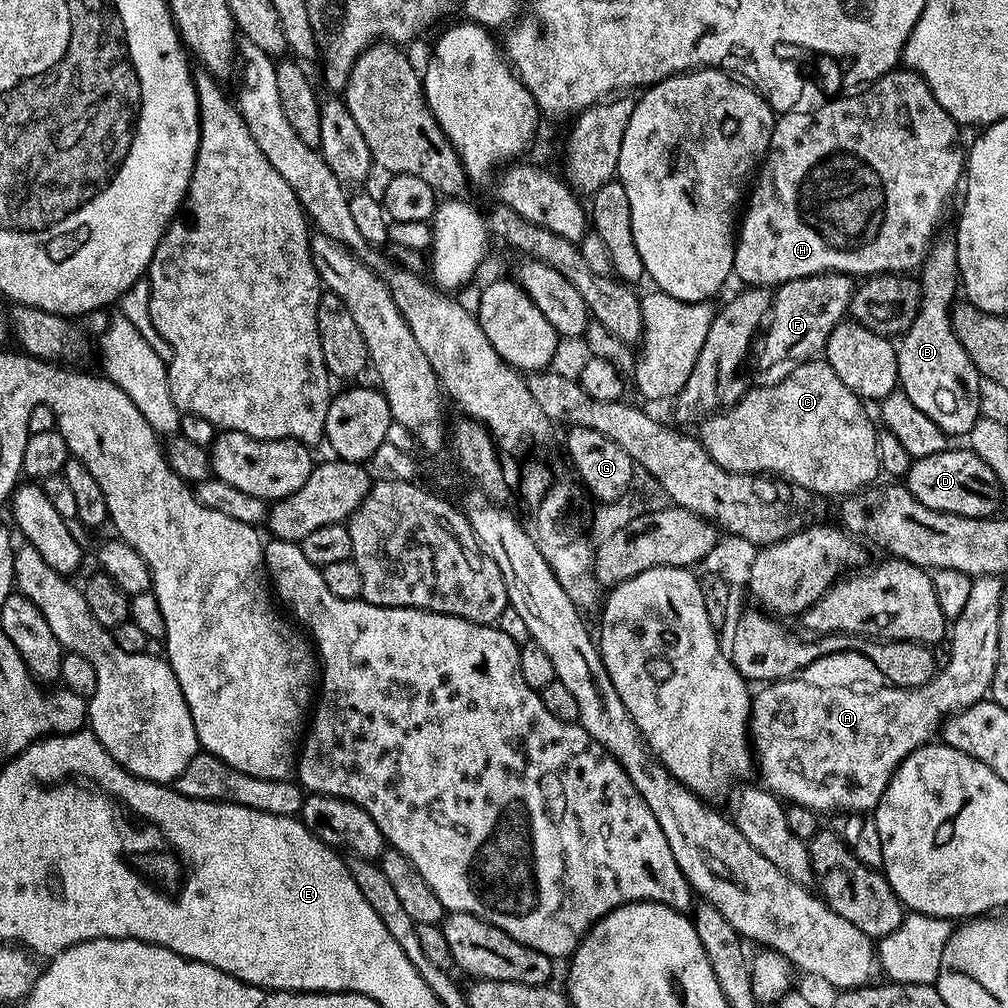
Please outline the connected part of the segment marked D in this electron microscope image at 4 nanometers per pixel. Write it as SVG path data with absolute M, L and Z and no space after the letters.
M945 450L938 454L915 457L906 477L906 486L922 506L930 506L930 510L949 512L959 516L996 516L999 513L1002 497L1000 494L1000 483L971 450L965 452L952 452Z

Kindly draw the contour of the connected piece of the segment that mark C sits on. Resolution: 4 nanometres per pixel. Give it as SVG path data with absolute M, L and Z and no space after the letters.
M813 358L797 363L795 367L791 369L791 371L792 370L793 372L790 373L789 376L782 377L781 380L777 382L777 384L772 384L769 386L769 388L756 388L756 386L749 387L748 391L744 393L744 397L742 397L741 400L737 402L735 406L733 406L732 408L725 408L724 411L717 412L715 416L709 416L707 420L703 421L703 423L699 425L698 439L700 443L704 445L704 449L706 449L707 452L710 454L710 458L714 458L714 462L718 462L718 466L722 466L726 470L730 470L731 472L751 472L753 474L771 474L773 477L791 480L792 483L797 484L798 486L808 488L810 489L810 491L816 493L816 495L821 498L829 498L828 496L836 496L835 498L843 498L845 496L851 496L852 493L861 491L869 487L869 485L871 485L873 481L875 481L872 479L874 479L875 476L879 477L881 475L881 470L880 463L878 462L878 450L876 449L876 433L878 431L878 428L877 425L874 423L874 420L874 425L872 425L872 420L870 417L868 417L867 410L864 409L867 408L865 401L861 400L859 396L855 396L852 393L852 391L850 390L850 386L846 386L846 382L842 382L842 378L838 378L838 374L834 374L834 370L831 368L831 366L828 365L827 360L823 358Z

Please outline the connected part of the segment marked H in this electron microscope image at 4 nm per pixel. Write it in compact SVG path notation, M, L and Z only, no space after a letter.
M893 70L884 76L879 76L855 94L844 94L839 98L829 99L824 102L828 104L814 109L813 112L804 112L805 110L785 112L773 123L768 155L764 157L758 169L746 211L743 213L744 221L741 224L739 221L738 235L735 237L732 250L732 271L735 279L741 280L741 285L772 290L791 280L823 272L840 272L844 276L853 278L879 276L881 272L912 274L924 263L926 254L938 235L936 227L939 226L952 195L955 192L957 195L961 187L962 177L966 172L966 156L962 148L960 152L960 144L956 141L956 131L958 131L956 121L950 118L950 114L946 114L946 110L942 110L942 106L938 106L938 98L934 98L927 82L920 77L919 72L900 71Z

